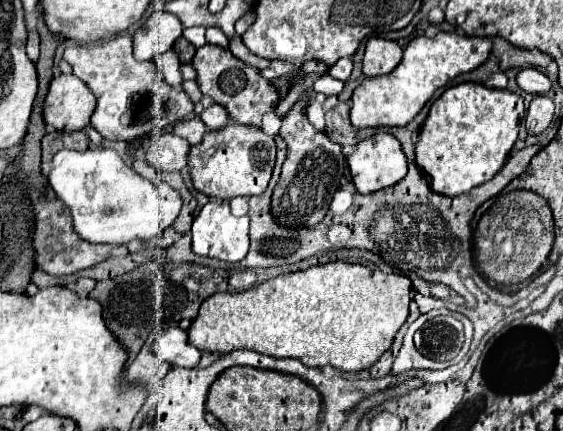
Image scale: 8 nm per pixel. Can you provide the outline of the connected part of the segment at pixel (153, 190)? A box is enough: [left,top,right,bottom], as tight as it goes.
[47,148,183,244]

